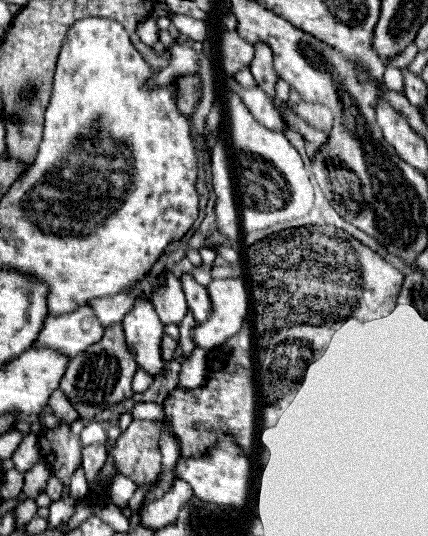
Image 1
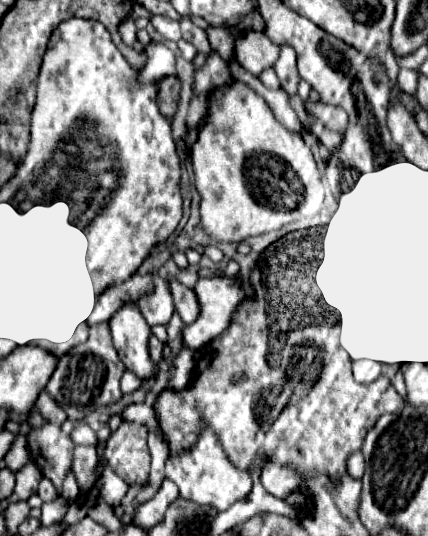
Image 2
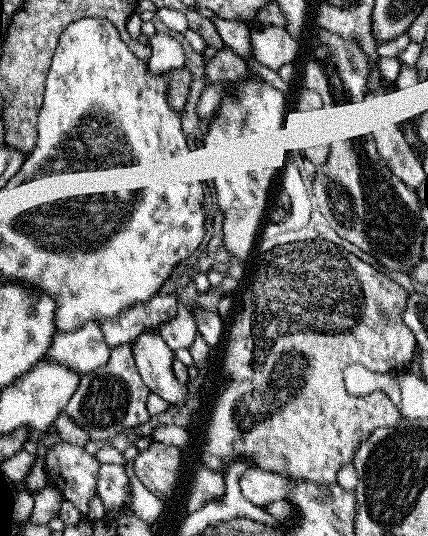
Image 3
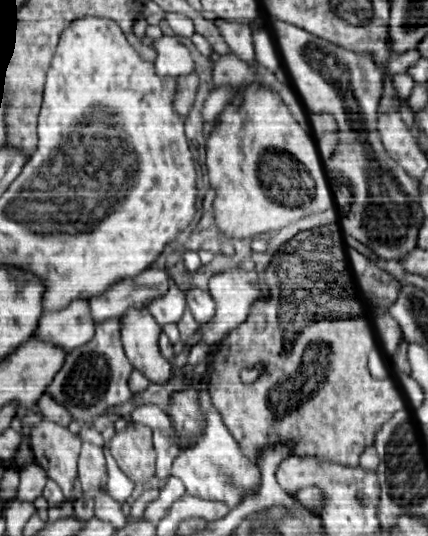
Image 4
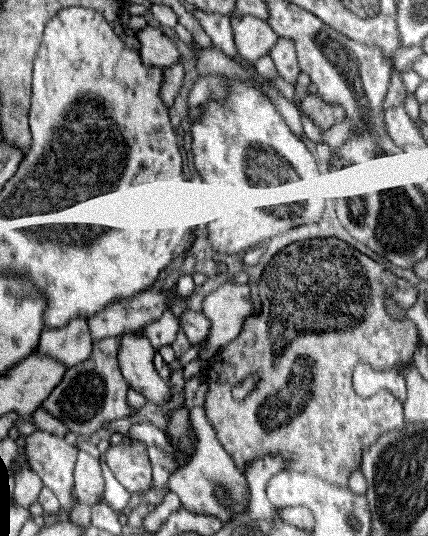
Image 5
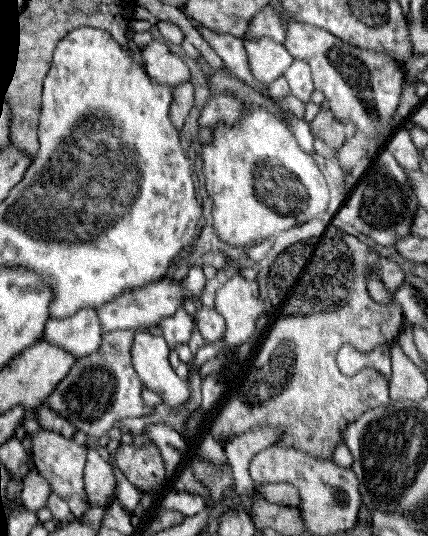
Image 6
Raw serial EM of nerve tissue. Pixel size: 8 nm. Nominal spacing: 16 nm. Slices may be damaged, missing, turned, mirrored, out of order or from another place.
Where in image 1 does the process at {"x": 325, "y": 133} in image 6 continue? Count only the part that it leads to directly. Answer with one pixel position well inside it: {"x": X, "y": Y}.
{"x": 320, "y": 117}

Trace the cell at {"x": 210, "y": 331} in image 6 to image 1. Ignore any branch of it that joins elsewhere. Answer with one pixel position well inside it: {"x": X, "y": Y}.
{"x": 197, "y": 300}

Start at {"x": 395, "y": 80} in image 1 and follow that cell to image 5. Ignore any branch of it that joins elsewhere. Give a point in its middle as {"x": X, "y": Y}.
{"x": 411, "y": 80}

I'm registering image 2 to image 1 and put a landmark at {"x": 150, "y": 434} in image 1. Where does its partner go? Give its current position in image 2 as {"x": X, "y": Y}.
{"x": 140, "y": 434}

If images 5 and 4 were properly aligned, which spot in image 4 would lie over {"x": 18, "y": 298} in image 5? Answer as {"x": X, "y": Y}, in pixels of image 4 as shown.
{"x": 19, "y": 284}

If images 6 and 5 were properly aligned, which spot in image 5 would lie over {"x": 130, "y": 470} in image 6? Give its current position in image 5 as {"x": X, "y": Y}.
{"x": 119, "y": 470}

